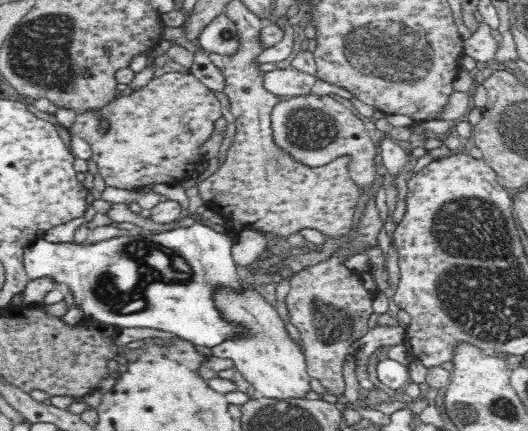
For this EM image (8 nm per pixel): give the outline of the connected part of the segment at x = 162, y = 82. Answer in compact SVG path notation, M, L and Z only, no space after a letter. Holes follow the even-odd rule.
M174 71L153 77L144 87L116 98L102 109L78 113L71 130L90 145L91 158L106 185L132 190L148 184L177 184L194 175L196 167L204 160L201 144L212 136L215 122L222 116L222 106L213 90L190 72ZM102 124L106 129L101 128Z

